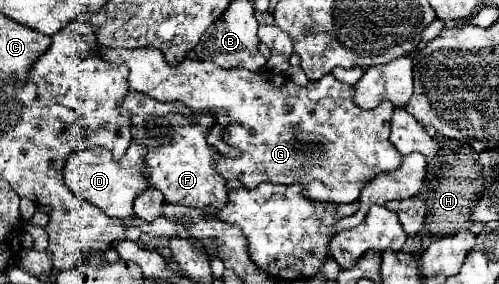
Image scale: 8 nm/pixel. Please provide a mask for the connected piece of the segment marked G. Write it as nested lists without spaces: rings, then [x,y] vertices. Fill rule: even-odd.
[[[106,47],[102,57],[112,63],[124,63],[130,69],[130,89],[146,93],[156,101],[180,101],[184,103],[192,115],[208,113],[218,119],[220,111],[226,111],[230,123],[224,127],[224,143],[236,147],[240,157],[226,157],[216,153],[216,171],[226,179],[238,179],[246,189],[254,189],[260,183],[276,183],[276,185],[302,185],[304,197],[312,201],[328,201],[328,203],[352,203],[358,201],[358,195],[366,181],[370,181],[378,173],[394,171],[400,165],[402,155],[390,143],[390,117],[394,105],[384,101],[376,109],[364,111],[354,103],[354,85],[338,81],[332,73],[324,75],[318,81],[310,81],[306,87],[296,85],[286,75],[274,71],[252,73],[246,69],[220,69],[214,63],[184,59],[176,65],[168,65],[164,55],[154,49],[112,49]]]

